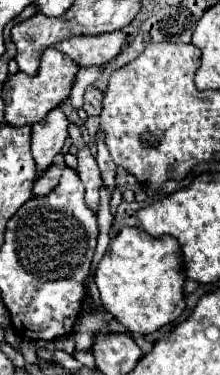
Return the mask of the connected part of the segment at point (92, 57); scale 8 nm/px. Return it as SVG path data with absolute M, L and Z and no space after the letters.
M120 31L116 33L100 33L100 35L80 35L80 37L68 37L54 47L68 55L72 61L76 61L78 67L94 67L104 65L112 57L120 53L120 47L124 45L124 35Z

